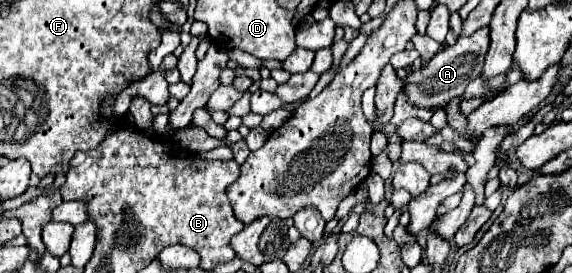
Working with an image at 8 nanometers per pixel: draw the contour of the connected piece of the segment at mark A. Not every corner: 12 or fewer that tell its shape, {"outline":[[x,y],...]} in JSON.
{"outline":[[489,27],[403,79],[415,107],[445,107],[481,75]]}

